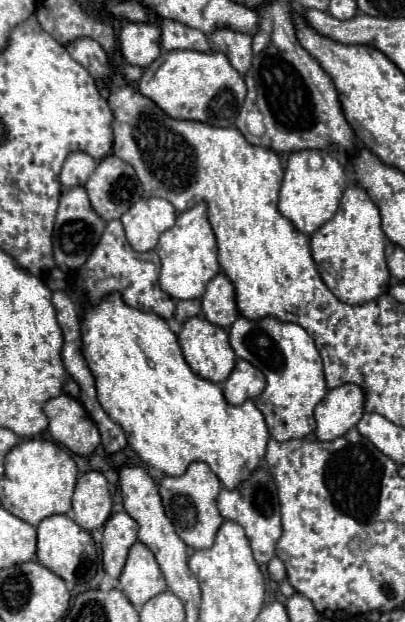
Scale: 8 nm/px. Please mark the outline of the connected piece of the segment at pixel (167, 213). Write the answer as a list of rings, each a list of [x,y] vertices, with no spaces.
[[[140,198],[122,214],[126,238],[136,252],[148,252],[156,246],[160,234],[176,222],[174,206],[164,198]]]

